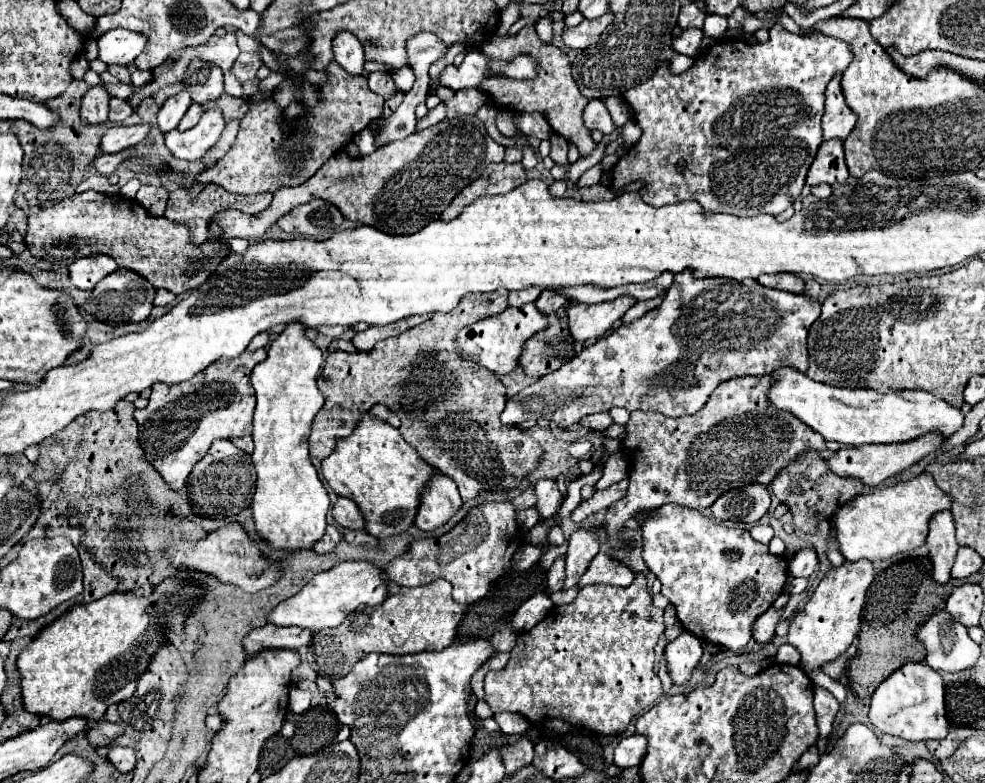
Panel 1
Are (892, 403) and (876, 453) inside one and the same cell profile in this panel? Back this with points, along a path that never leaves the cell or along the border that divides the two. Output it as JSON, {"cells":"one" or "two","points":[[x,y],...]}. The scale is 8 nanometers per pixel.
{"cells":"two","points":[[844,446],[856,447],[866,444],[897,444],[902,442],[911,442],[916,438],[931,433],[939,434],[940,436],[943,436],[945,439]]}

